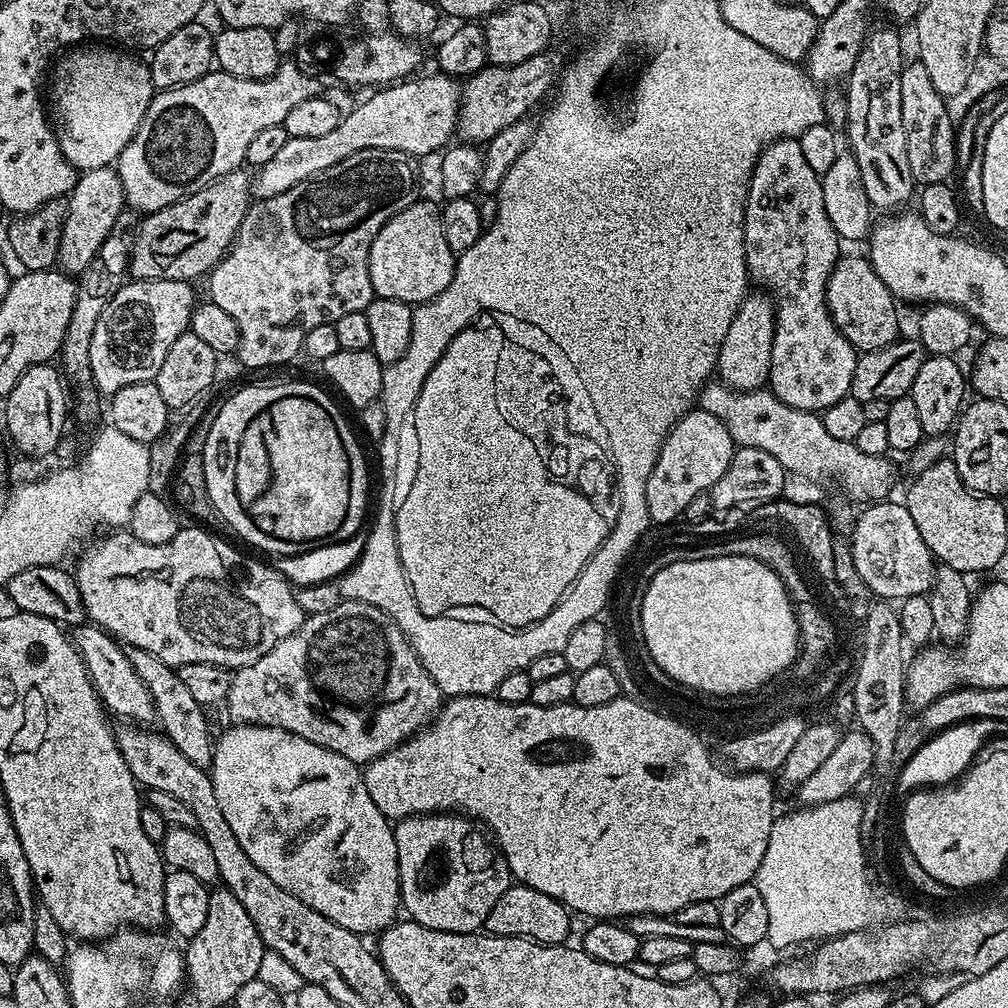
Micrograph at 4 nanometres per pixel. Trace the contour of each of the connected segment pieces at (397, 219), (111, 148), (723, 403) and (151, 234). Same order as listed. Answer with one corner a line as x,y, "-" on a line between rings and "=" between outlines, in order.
424,198
394,214
378,230
378,238
370,246
370,282
373,293
382,298
394,298
413,306
424,304
450,286
455,269
456,256
446,246
446,234
442,234
440,208
=
92,42
89,48
76,46
65,51
55,61
52,76
52,104
50,100
50,116
54,121
56,141
64,151
64,157
77,170
89,168
107,168
115,165
116,159
126,150
130,138
138,130
146,110
150,106
154,89
152,87
152,70
147,63
135,60
133,53
119,47
107,48
107,43
=
709,382
700,390
699,411
714,414
726,426
733,445
754,450
766,450
784,467
785,473
797,472
808,480
841,480
844,492
860,506
889,499
896,484
896,468
888,456
862,454
855,442
838,442
826,434
819,415
786,406
770,390
735,392
719,382
=
244,170
228,172
213,184
200,191
192,192
184,199
164,207
161,211
149,213
141,219
137,228
135,245
132,248
132,263
129,273
138,280
187,280
207,275
228,254
228,249
236,243
236,235
253,203
252,181

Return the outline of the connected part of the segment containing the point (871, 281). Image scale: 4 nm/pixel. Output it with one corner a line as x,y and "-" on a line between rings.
841,255
828,275
828,285
824,291
828,312
838,330
852,343
857,353
882,350
896,343
900,332
900,316
896,313
898,301
892,291
874,274
872,264
863,255

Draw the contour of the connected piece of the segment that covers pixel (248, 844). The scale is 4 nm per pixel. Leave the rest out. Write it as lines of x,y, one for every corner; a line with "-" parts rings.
236,724
229,732
219,733
212,750
210,775
214,798
218,798
226,823
234,830
238,846
246,850
250,862
266,878
306,902
310,910
318,910
318,914
351,932
379,934
394,923
396,911
402,908
394,828
374,806
363,771
354,762
281,728

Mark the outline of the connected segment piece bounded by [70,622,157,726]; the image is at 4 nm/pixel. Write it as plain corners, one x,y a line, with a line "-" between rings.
80,622
73,628
76,629
71,629
70,632
72,645
78,650
105,709
111,715
113,712
114,715
121,716
124,719
121,721
136,726
151,725
150,722
157,719
154,698
146,688
146,682
138,678
138,670
130,666
130,658
126,658
121,641
91,622

